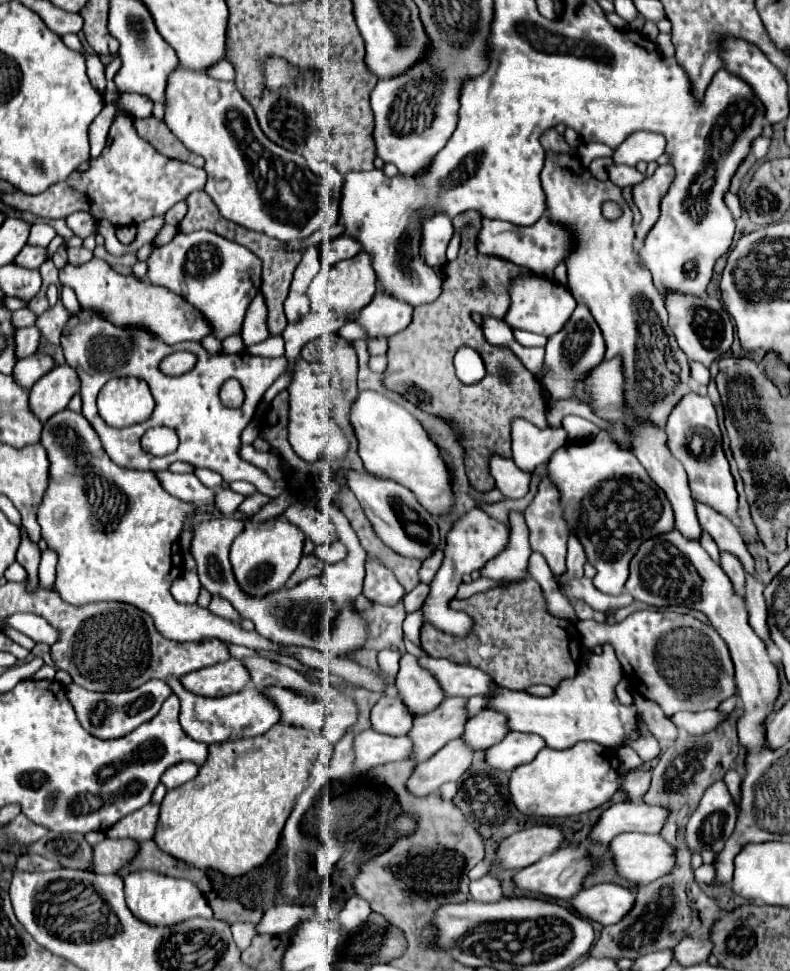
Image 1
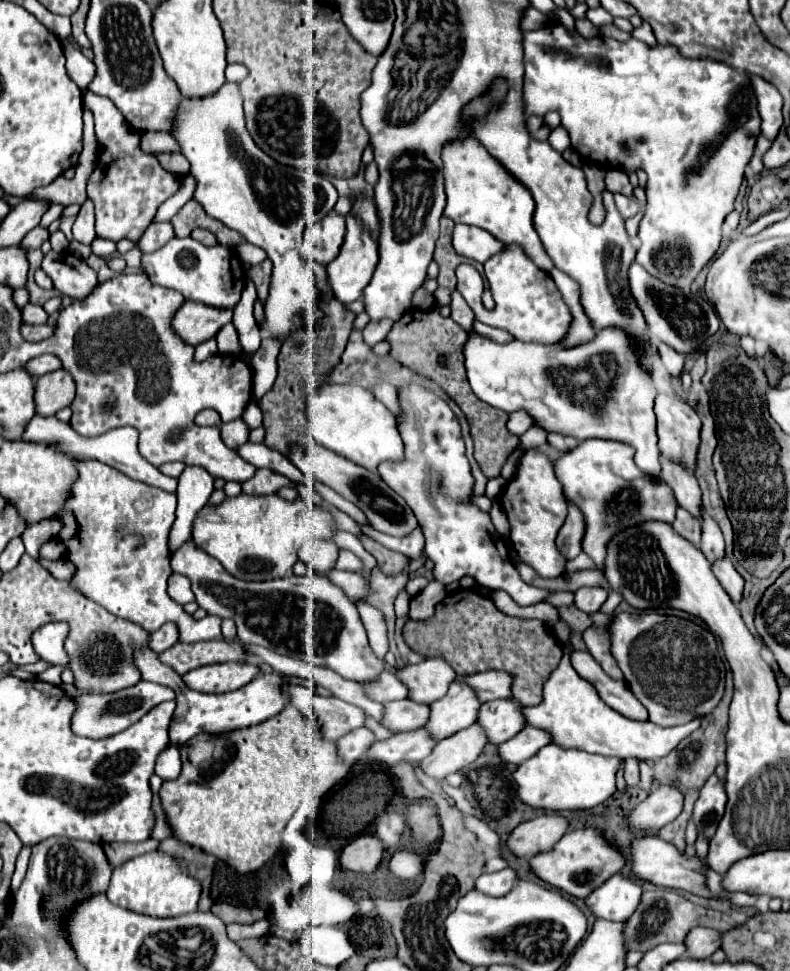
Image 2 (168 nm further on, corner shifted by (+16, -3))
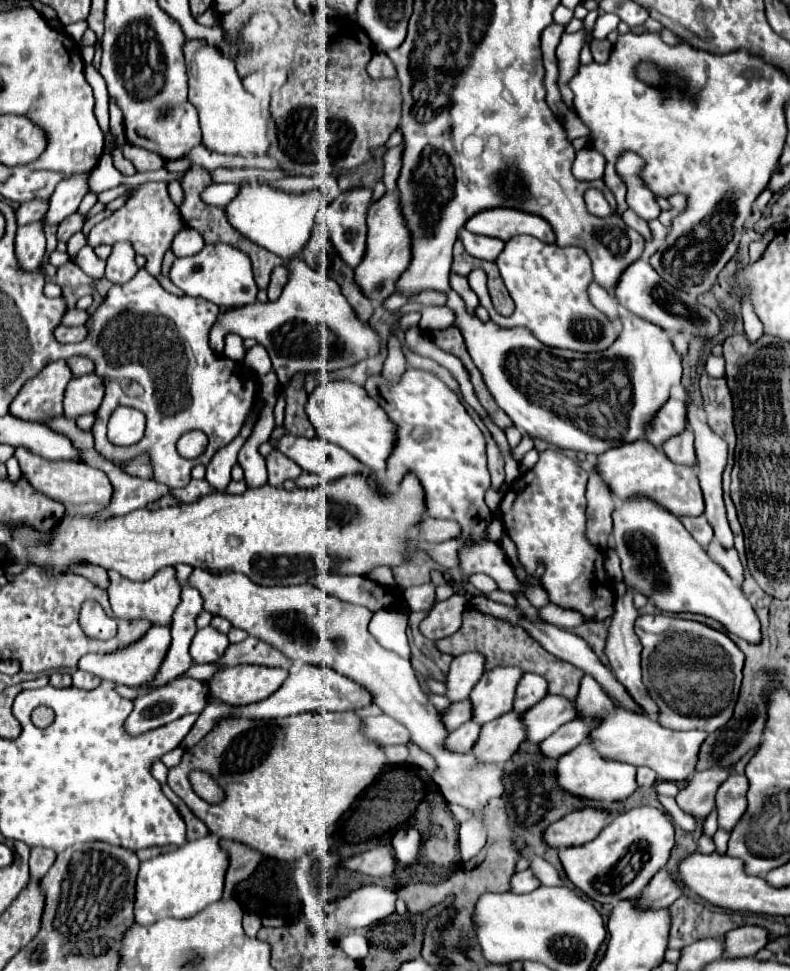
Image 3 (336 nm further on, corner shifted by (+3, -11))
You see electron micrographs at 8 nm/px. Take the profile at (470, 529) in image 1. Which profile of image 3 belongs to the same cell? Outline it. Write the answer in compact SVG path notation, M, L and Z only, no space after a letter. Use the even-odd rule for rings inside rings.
M407 368L397 384L387 384L383 376L369 378L365 390L397 424L397 444L387 460L385 472L387 490L397 488L405 474L413 472L423 486L425 514L431 518L453 520L461 526L457 536L457 540L463 542L459 548L461 572L465 576L483 572L497 582L499 590L525 596L527 586L515 576L503 546L487 538L487 528L493 522L493 514L485 504L485 492L491 486L485 438L459 398L437 376L415 368Z

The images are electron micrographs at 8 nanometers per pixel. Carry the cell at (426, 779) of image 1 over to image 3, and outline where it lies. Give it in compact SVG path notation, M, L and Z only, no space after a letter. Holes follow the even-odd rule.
M507 712L505 716L481 726L479 740L473 744L471 752L477 758L477 762L505 764L523 740L525 730L521 728L519 714Z

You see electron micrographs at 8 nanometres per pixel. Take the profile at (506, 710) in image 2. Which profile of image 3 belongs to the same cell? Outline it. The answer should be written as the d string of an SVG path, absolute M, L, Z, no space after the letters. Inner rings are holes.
M545 696L545 700L537 702L521 714L521 724L527 732L527 740L539 744L547 736L551 736L561 724L571 722L573 718L575 708L571 700L565 700L561 696Z

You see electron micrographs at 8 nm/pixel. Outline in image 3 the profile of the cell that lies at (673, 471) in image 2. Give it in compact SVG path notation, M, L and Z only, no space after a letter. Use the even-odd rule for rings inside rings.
M683 432L681 436L675 436L663 444L667 458L673 464L685 464L689 468L697 466L697 456L693 448L693 432Z

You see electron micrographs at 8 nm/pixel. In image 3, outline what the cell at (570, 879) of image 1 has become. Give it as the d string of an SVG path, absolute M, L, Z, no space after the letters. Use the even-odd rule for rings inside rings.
M641 806L641 808L633 808L625 814L619 814L609 826L605 826L601 830L601 834L595 840L581 844L581 846L571 846L571 848L559 850L559 860L565 870L565 876L569 878L569 882L575 888L579 888L583 894L587 894L595 902L617 904L621 900L637 896L645 888L645 884L655 876L655 872L665 866L673 844L675 844L673 842L673 822L661 810L651 808L651 806Z

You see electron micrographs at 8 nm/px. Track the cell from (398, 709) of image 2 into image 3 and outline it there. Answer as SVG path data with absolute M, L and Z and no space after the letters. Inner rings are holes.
M463 700L463 702L453 702L449 708L445 708L441 714L441 722L443 726L453 732L455 728L459 728L461 724L469 722L471 720L471 708L469 708L469 700Z

